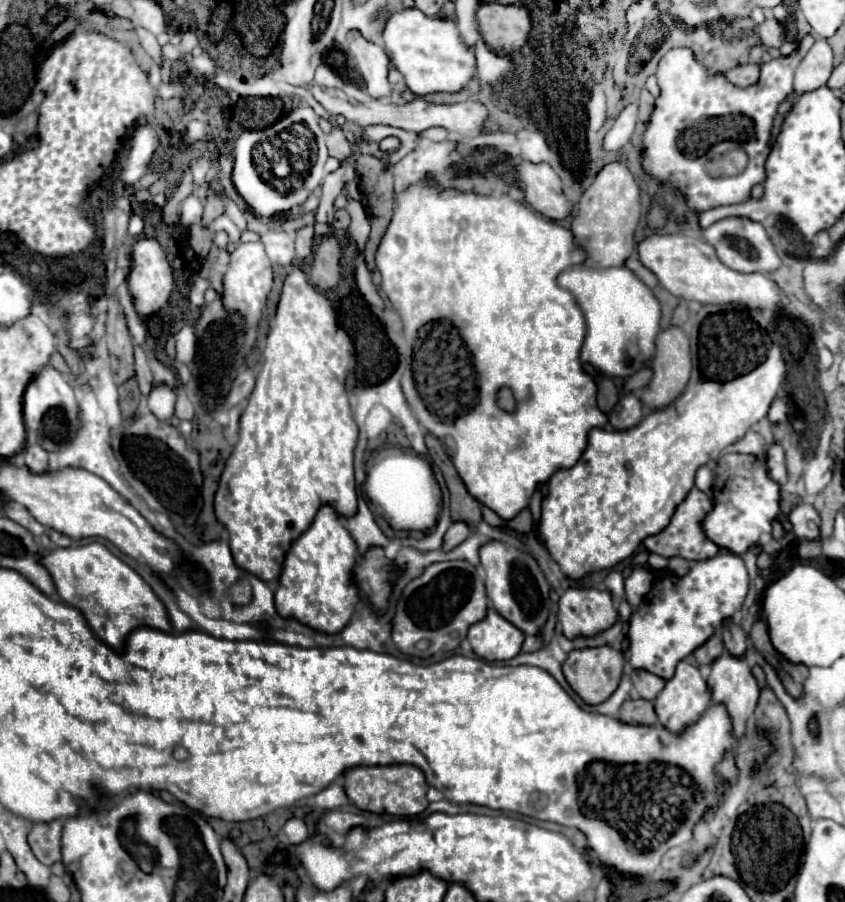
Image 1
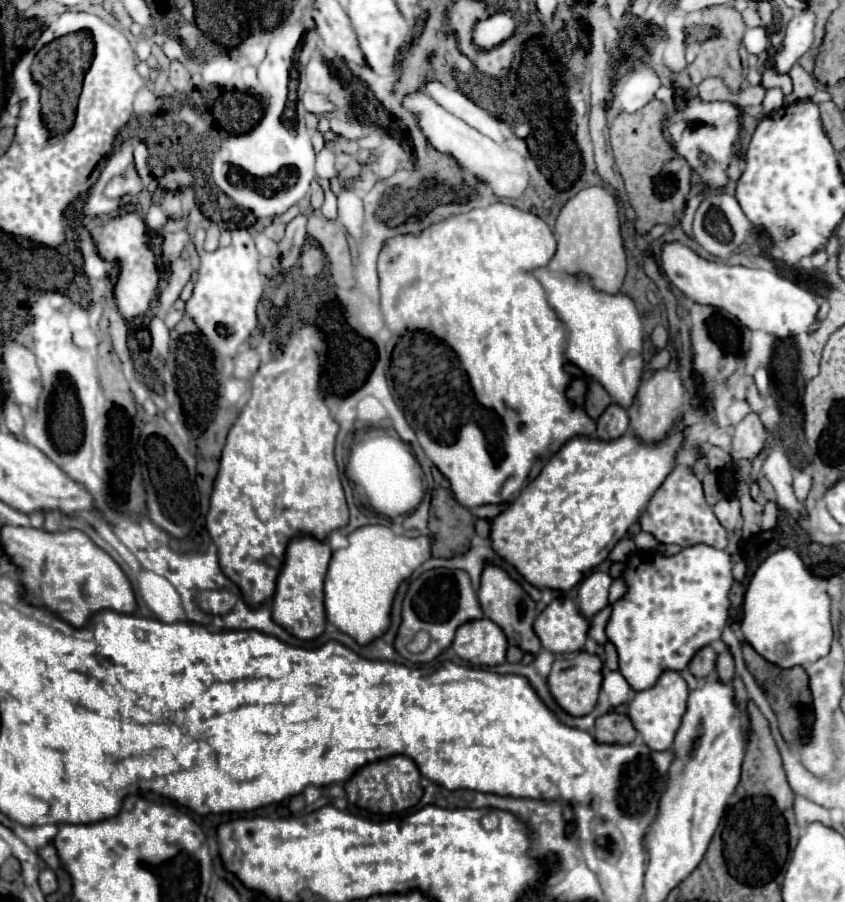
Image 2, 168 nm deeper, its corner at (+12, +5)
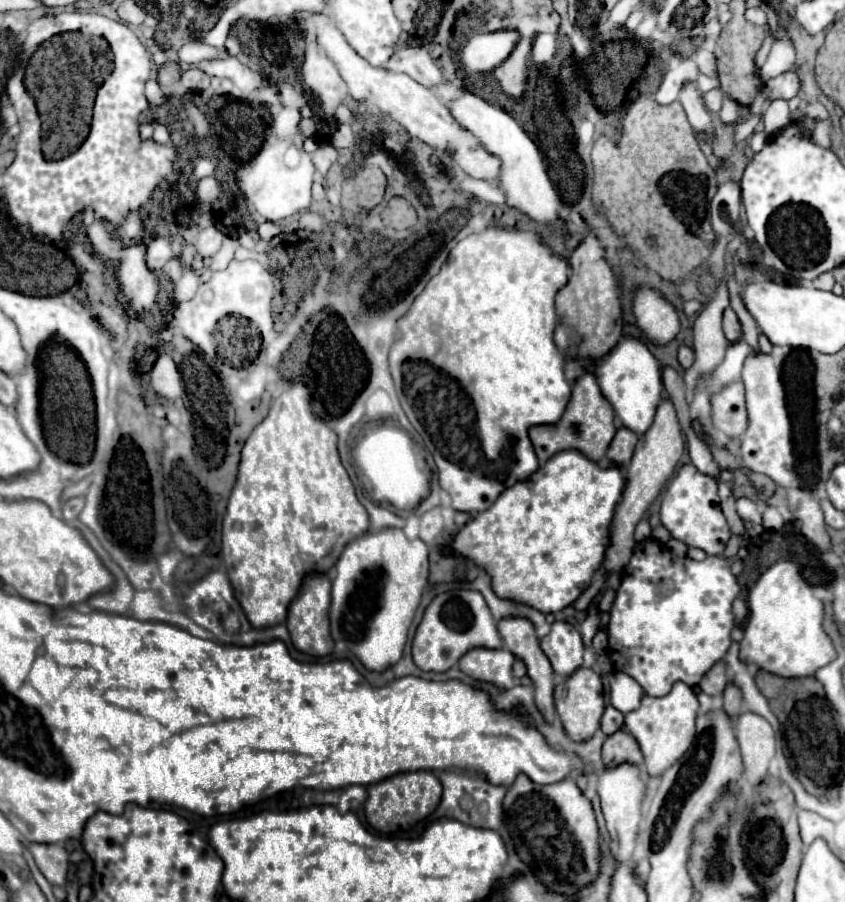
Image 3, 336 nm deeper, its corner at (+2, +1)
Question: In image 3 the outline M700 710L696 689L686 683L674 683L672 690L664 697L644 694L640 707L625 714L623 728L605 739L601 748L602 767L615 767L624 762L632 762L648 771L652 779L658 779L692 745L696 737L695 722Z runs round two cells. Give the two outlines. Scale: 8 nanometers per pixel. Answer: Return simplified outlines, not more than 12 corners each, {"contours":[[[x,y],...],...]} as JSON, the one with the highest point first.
{"contours":[[[677,682],[625,714],[658,779],[696,737],[696,689]],[[621,728],[605,739],[602,767],[642,767],[636,738]]]}

